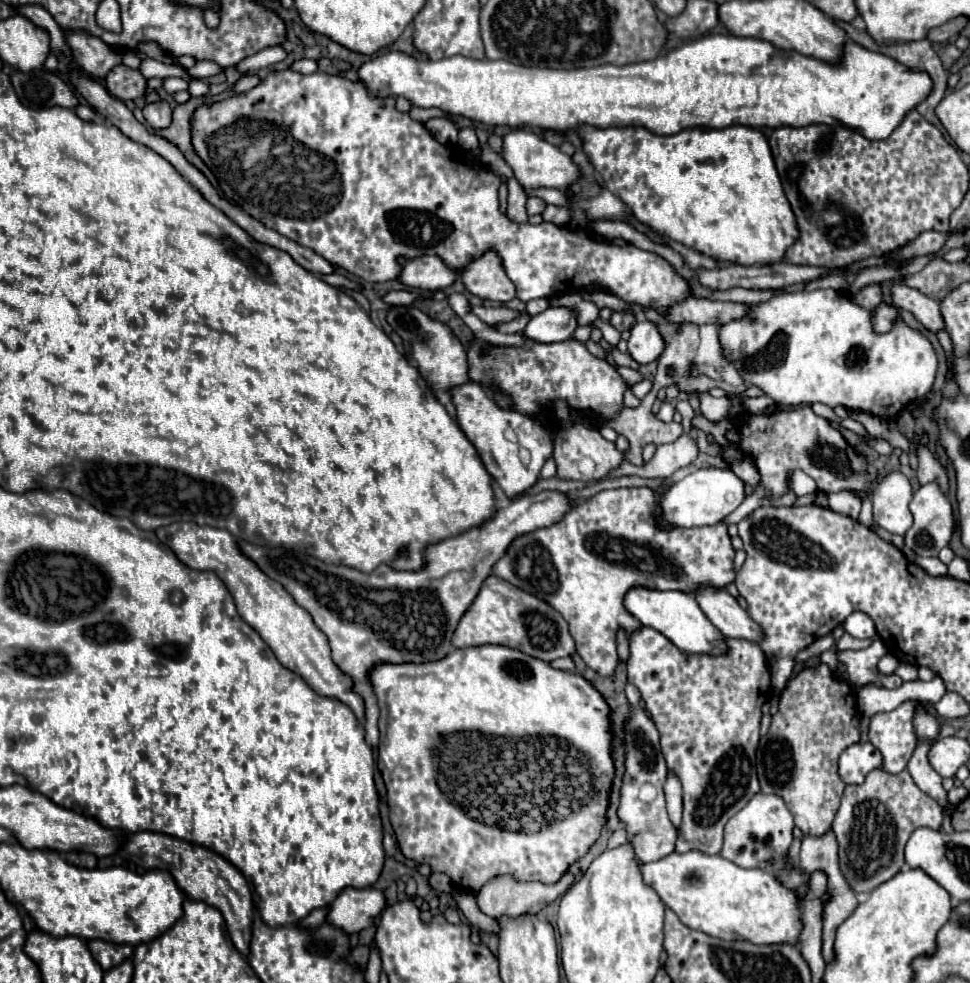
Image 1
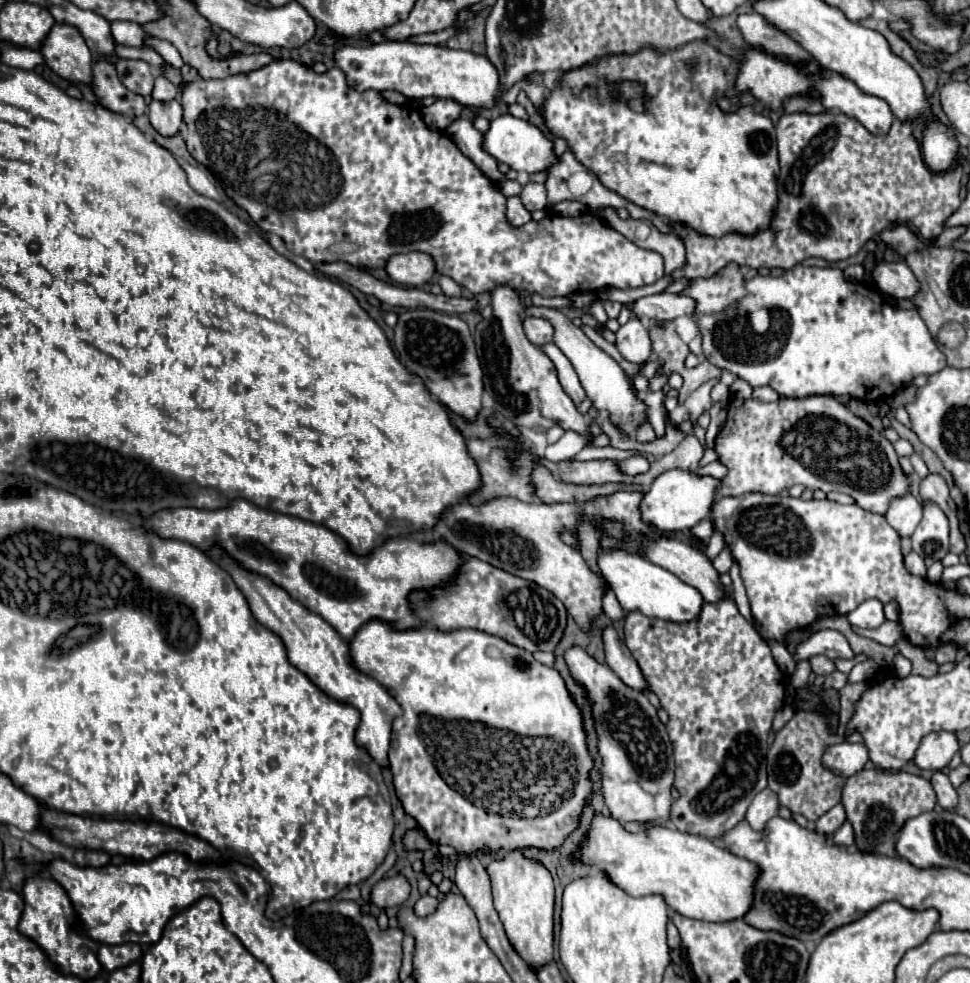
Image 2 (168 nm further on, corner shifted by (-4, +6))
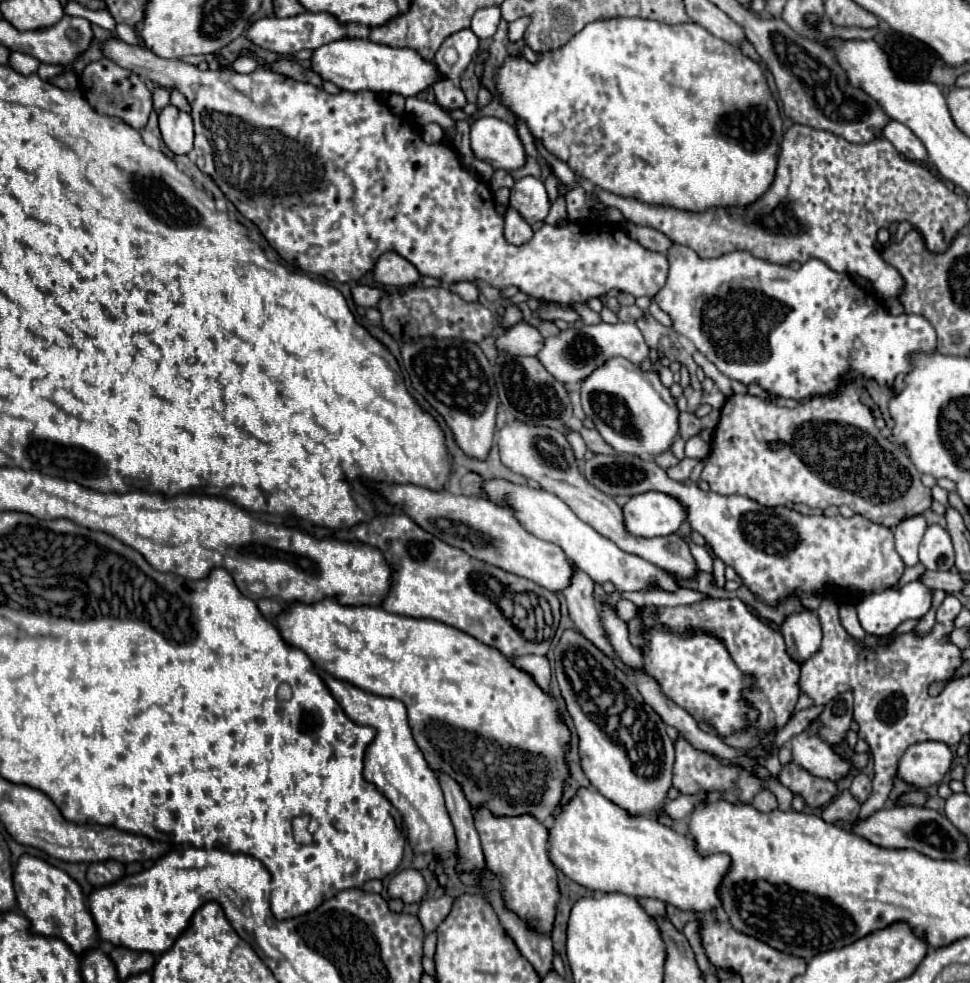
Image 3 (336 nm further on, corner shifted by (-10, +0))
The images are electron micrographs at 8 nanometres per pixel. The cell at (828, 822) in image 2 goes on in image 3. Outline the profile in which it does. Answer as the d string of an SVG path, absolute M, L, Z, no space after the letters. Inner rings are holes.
M848 789L840 791L832 801L830 805L824 809L822 813L822 819L828 821L828 823L836 823L838 819L856 819L860 813L860 803L852 797L852 793Z

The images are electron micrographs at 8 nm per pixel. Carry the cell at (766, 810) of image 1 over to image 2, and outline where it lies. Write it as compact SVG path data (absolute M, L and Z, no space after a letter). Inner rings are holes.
M764 789L760 791L754 801L750 803L748 811L746 811L746 821L750 823L750 827L754 831L764 831L766 829L766 823L776 817L780 811L780 803L778 803L778 795L772 791L772 789Z

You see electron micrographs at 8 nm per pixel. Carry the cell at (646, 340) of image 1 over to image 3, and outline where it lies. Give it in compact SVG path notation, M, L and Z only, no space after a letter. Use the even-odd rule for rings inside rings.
M570 323L568 329L560 331L554 337L544 339L544 347L536 355L540 363L546 367L550 375L554 375L560 383L582 383L594 369L602 367L612 357L624 357L636 365L640 365L648 357L648 345L640 329L634 323L596 323L596 325L582 325L576 327Z

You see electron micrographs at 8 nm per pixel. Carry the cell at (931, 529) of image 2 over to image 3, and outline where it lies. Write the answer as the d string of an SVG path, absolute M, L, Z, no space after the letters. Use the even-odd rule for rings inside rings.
M930 525L920 541L920 563L926 569L950 571L954 567L952 539L940 525Z

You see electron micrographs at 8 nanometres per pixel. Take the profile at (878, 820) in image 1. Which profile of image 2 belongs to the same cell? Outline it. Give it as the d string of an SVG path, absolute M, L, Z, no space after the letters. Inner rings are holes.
M862 769L846 779L842 791L842 805L846 811L846 821L854 827L854 847L862 853L898 857L896 841L904 823L934 809L936 793L932 785L920 777L904 771L884 771L884 769Z

